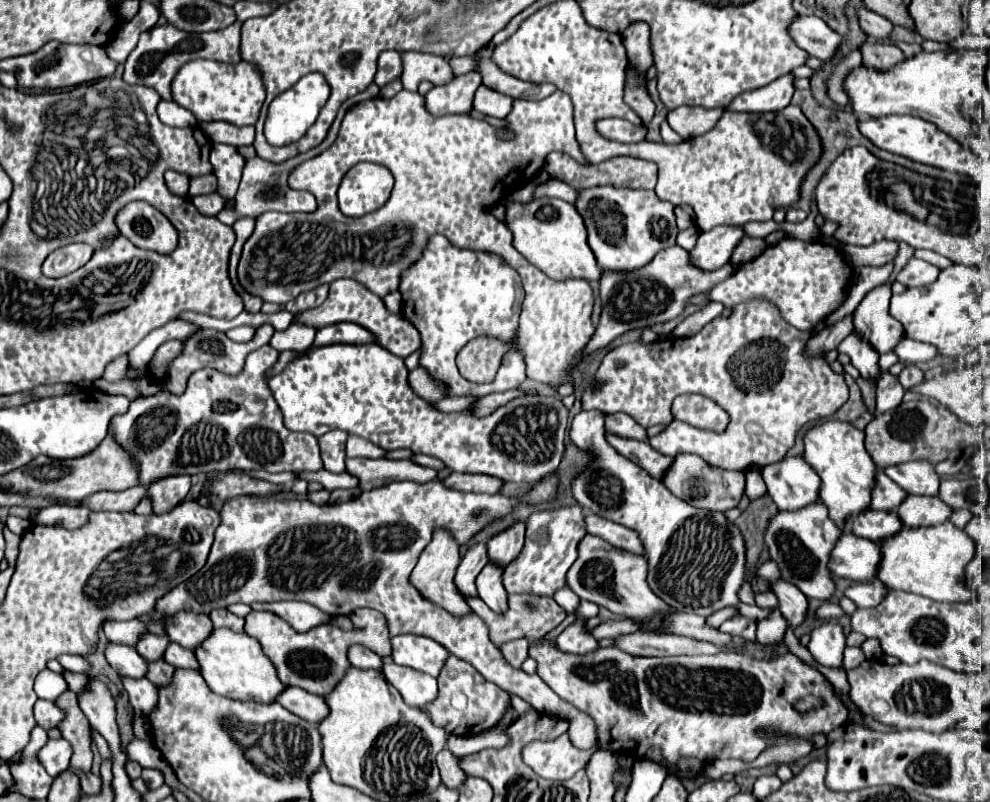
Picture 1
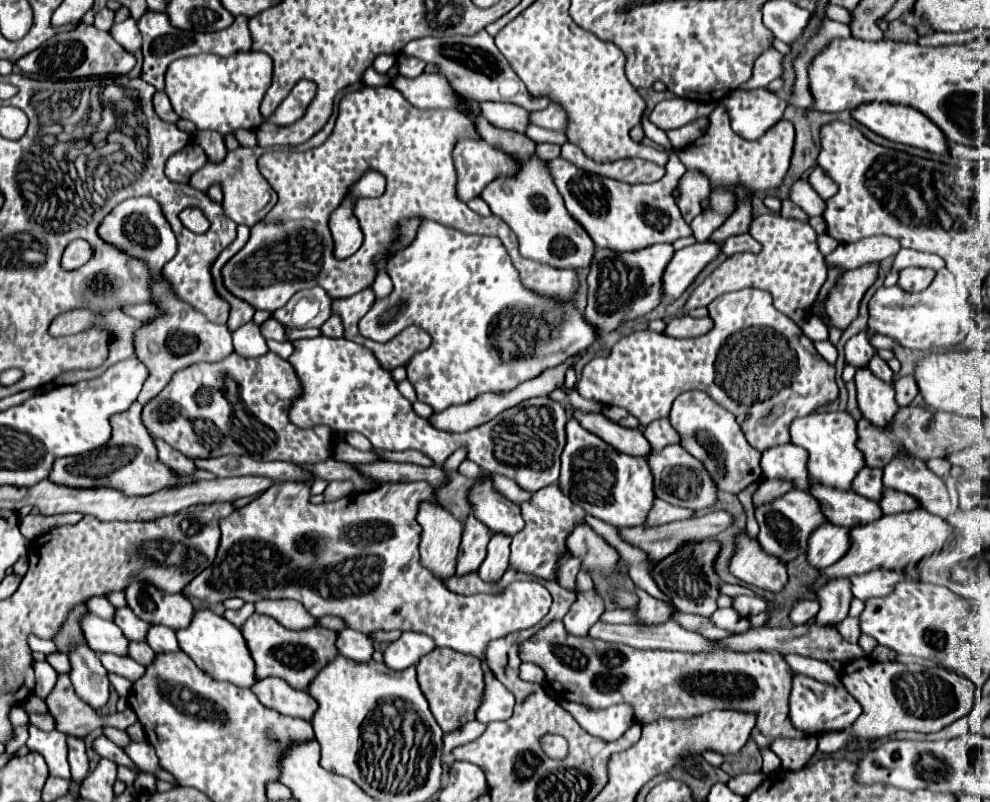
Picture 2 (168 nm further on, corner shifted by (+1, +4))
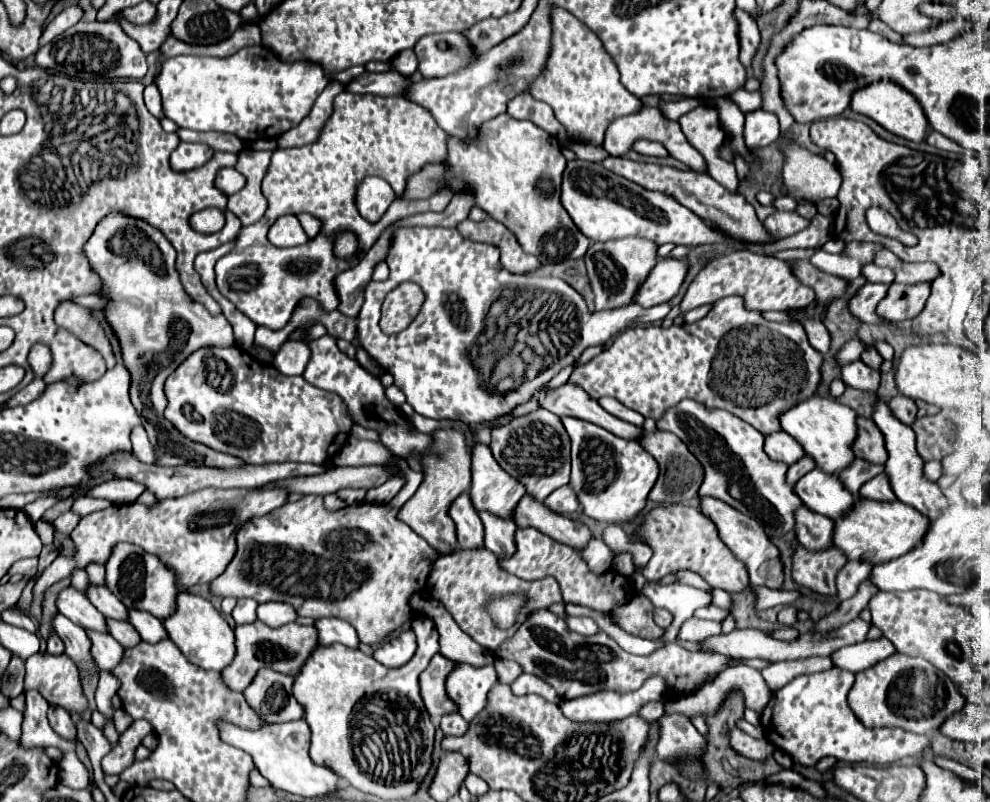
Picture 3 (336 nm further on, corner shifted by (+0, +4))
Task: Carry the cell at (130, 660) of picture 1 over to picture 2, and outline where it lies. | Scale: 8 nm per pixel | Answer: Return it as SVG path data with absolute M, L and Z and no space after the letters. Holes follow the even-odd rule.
M87 612L79 626L83 630L83 636L87 644L97 652L113 652L113 654L127 654L127 638L123 638L123 632L109 620L97 618L93 612Z

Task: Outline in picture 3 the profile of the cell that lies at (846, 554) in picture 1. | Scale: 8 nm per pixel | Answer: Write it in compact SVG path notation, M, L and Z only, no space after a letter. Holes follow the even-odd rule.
M804 506L796 512L796 536L806 550L828 550L834 546L834 522L828 516L816 514Z

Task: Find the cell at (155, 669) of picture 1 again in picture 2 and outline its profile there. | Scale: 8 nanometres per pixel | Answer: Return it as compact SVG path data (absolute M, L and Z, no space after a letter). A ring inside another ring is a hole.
M129 642L129 656L135 658L141 666L147 666L149 662L153 662L155 652L147 646L147 642Z

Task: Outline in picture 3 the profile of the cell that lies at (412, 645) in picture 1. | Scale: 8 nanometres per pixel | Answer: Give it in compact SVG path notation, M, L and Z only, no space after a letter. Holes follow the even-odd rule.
M404 630L400 636L382 644L374 652L374 658L388 668L400 668L412 658L414 652L416 652L416 636L412 630Z

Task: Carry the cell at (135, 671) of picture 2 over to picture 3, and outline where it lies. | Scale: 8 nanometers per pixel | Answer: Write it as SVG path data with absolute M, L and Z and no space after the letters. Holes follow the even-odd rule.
M88 632L88 636L92 640L92 658L96 660L96 664L102 670L114 670L114 666L124 658L124 648L110 634Z

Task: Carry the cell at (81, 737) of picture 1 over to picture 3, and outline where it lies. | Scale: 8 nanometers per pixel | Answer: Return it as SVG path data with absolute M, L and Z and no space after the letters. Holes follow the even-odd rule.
M38 652L34 656L30 656L26 660L26 676L24 676L24 688L26 690L38 690L52 706L60 706L64 710L68 710L70 714L82 714L88 710L88 698L82 690L80 684L80 676L78 676L78 668L74 666L74 662L66 656L52 656L46 652Z

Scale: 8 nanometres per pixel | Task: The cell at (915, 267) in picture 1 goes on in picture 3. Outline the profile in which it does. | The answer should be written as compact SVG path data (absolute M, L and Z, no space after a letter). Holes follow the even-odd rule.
M892 282L886 298L878 304L878 314L886 320L906 320L914 318L922 312L932 282L916 282L916 284L898 284Z

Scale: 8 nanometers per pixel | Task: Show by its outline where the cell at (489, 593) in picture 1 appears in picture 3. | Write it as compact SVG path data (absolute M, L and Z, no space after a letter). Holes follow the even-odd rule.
M480 512L480 518L484 522L484 548L490 550L496 558L510 558L512 552L516 552L514 532L516 524L510 518L498 518L490 512Z

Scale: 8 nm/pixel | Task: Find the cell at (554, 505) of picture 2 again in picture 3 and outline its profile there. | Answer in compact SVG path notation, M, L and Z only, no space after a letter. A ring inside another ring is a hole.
M562 486L560 490L554 490L546 500L544 504L554 510L554 512L560 512L560 514L572 514L578 510L578 500L576 500L576 494L570 486Z

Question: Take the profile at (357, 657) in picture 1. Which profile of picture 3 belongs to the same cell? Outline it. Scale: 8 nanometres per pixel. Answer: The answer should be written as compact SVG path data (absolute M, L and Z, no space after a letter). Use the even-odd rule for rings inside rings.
M320 618L320 620L316 620L316 628L318 628L318 642L322 646L344 644L352 650L356 650L360 646L360 638L358 638L356 630L344 620Z

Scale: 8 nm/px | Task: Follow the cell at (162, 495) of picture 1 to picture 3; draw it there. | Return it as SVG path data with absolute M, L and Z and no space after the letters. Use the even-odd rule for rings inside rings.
M136 426L132 430L130 438L132 438L132 450L136 450L136 456L146 464L154 464L156 450L152 450L152 442L148 442L148 434L146 434L144 426Z

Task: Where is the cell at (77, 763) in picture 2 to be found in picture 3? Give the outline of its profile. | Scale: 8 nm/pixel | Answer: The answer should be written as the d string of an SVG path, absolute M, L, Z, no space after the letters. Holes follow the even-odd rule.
M52 706L48 710L48 720L50 720L50 726L52 730L66 738L66 740L76 740L76 724L72 720L72 716L64 710L64 708L58 708L58 706Z

